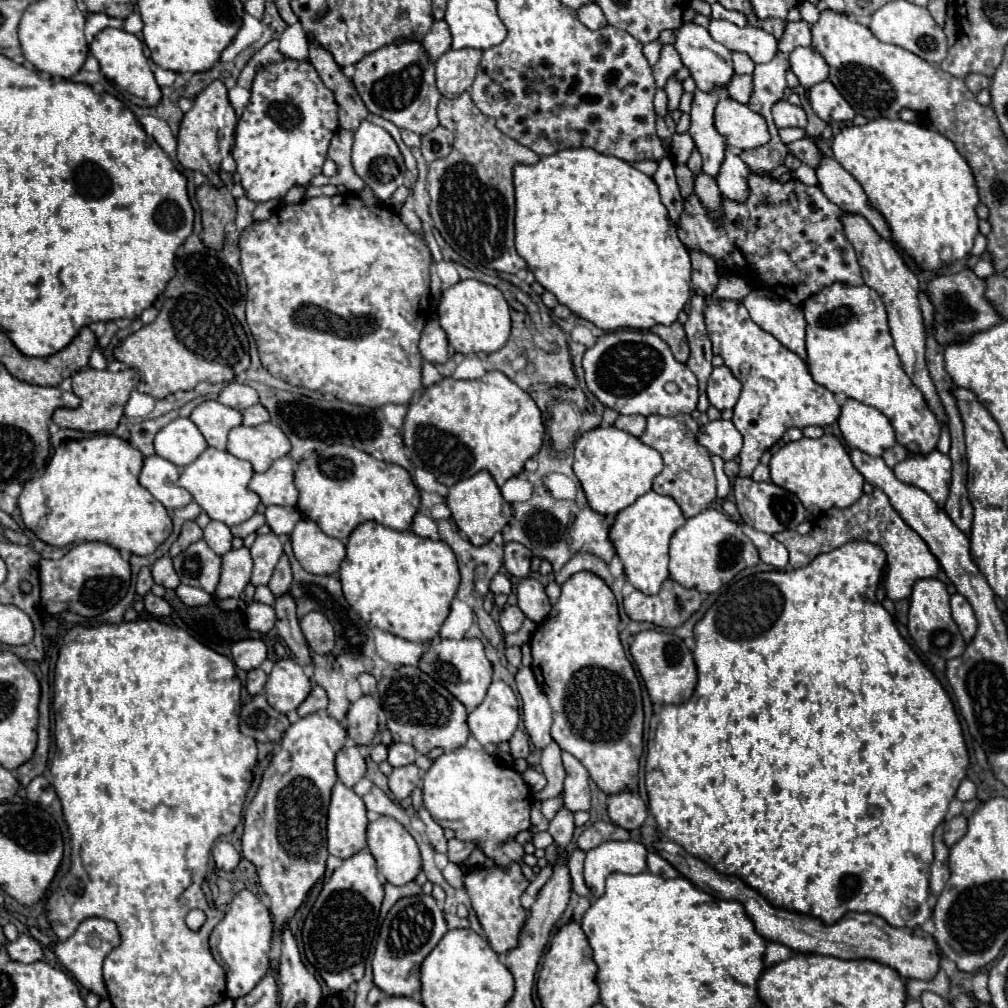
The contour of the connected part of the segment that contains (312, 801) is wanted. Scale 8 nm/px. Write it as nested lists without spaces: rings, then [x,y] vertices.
[[[312,713],[308,717],[302,717],[300,721],[292,723],[280,743],[280,753],[276,753],[264,771],[262,783],[256,791],[256,797],[246,809],[246,823],[244,823],[244,835],[242,835],[242,855],[252,861],[258,869],[260,885],[270,897],[272,905],[270,911],[274,915],[274,923],[278,929],[284,929],[288,925],[288,919],[296,913],[300,903],[304,901],[310,887],[324,875],[326,865],[326,813],[330,803],[330,791],[336,783],[336,769],[334,769],[334,757],[336,751],[344,747],[346,731],[342,725],[332,719],[330,715]]]

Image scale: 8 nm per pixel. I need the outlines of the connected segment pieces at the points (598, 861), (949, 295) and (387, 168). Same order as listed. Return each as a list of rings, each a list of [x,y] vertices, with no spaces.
[[[604,841],[586,853],[584,881],[594,897],[604,893],[604,881],[610,873],[646,871],[646,847],[638,841]]]
[[[964,269],[962,273],[956,273],[956,275],[934,277],[928,283],[928,295],[936,307],[934,329],[936,329],[936,339],[942,345],[948,345],[952,341],[960,341],[964,337],[970,337],[972,333],[990,329],[992,325],[1000,323],[1000,315],[984,299],[984,279],[976,277],[972,269]]]
[[[366,119],[360,123],[360,127],[354,133],[352,165],[354,165],[354,171],[374,191],[374,197],[378,197],[380,201],[388,201],[392,197],[392,193],[404,183],[404,159],[402,159],[398,145],[388,135],[388,131],[384,131],[382,127],[378,127]]]

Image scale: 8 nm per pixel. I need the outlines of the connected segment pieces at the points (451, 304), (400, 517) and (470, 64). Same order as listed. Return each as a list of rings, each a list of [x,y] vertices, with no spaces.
[[[466,279],[442,293],[438,307],[440,327],[446,331],[448,343],[456,353],[494,353],[502,349],[510,337],[510,307],[504,295],[482,281]]]
[[[344,443],[302,459],[294,471],[294,485],[300,491],[296,507],[302,517],[312,519],[326,535],[340,541],[346,541],[352,529],[364,521],[408,531],[420,507],[420,491],[404,467],[378,461],[370,453]]]
[[[450,49],[436,61],[436,87],[444,97],[458,97],[464,93],[474,77],[482,51],[478,49]]]

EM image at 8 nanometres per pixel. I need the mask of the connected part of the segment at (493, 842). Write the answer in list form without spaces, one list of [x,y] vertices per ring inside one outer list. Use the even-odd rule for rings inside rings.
[[[460,747],[442,753],[424,773],[422,793],[424,807],[432,819],[440,827],[454,829],[456,839],[476,841],[478,847],[502,867],[522,859],[524,849],[514,841],[514,835],[530,827],[532,795],[522,775],[496,759],[490,749],[470,751]]]

